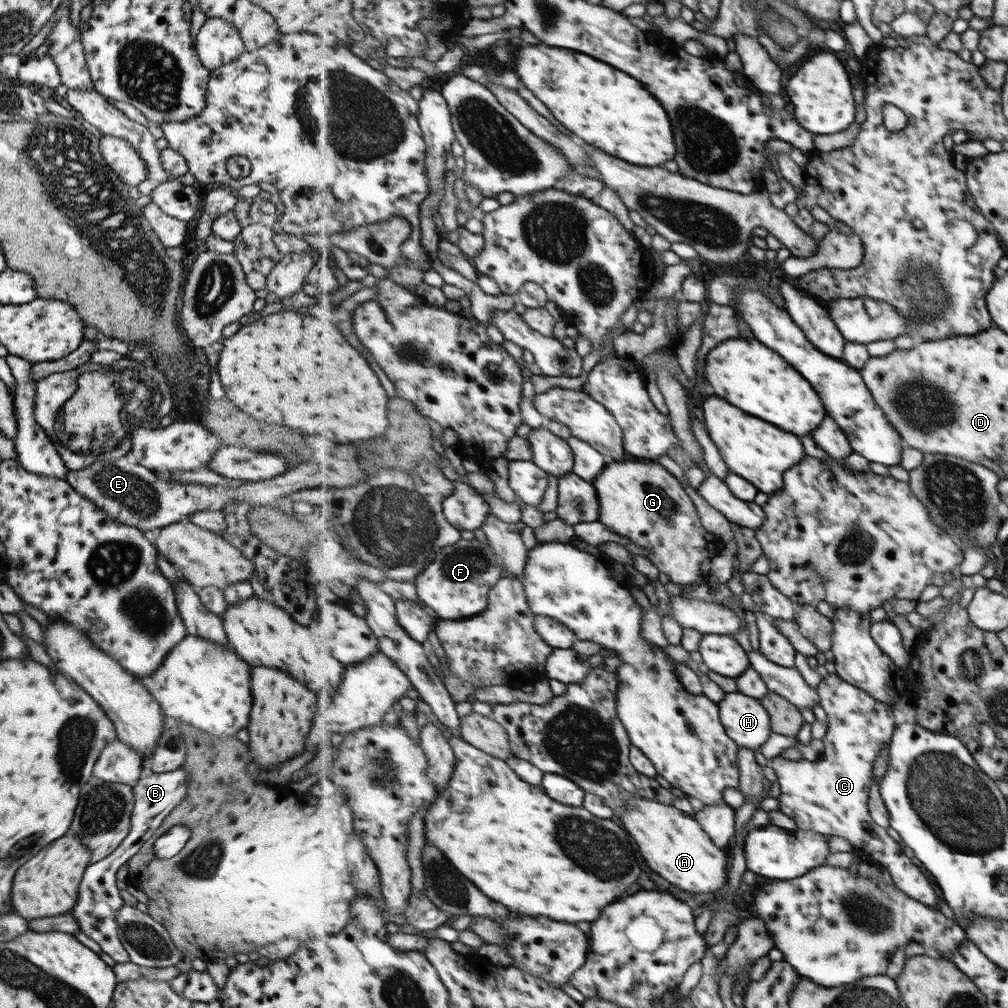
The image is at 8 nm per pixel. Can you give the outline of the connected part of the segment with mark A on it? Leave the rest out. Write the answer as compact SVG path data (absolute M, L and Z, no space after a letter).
M627 796L625 807L618 812L618 817L635 836L649 868L667 878L671 884L699 894L712 894L727 884L727 856L730 851L714 843L694 814L650 798Z

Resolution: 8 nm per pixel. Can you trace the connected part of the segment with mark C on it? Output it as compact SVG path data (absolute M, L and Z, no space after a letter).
M836 673L828 674L823 682L818 686L820 705L828 714L827 733L824 739L824 755L820 760L809 761L806 759L785 760L785 758L775 757L769 761L769 765L777 774L777 781L780 786L779 809L787 816L790 816L798 824L799 829L821 832L825 836L840 836L847 838L854 846L854 852L864 862L878 864L886 868L890 873L893 884L903 889L909 896L923 901L931 908L937 909L939 896L935 890L938 888L933 880L927 878L927 872L923 872L915 862L903 853L904 845L897 842L895 838L889 836L889 832L879 824L869 814L869 792L873 786L873 764L879 758L883 746L892 740L894 730L898 726L894 715L893 706L889 703L877 700L865 689L857 688L849 682L845 682Z

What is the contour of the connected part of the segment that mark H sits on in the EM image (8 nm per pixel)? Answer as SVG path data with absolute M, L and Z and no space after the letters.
M730 692L719 706L726 732L739 746L759 751L770 740L774 732L771 715L760 699Z

